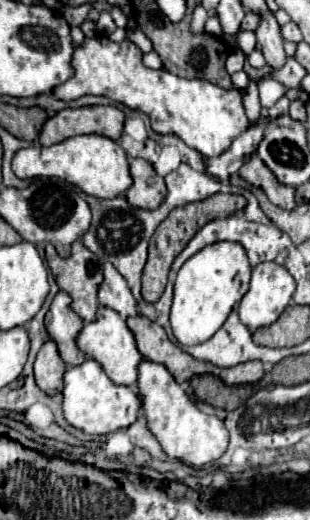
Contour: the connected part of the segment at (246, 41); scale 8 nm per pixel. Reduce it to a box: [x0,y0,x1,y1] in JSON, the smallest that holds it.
[238,32,256,54]

